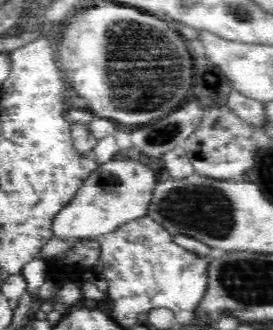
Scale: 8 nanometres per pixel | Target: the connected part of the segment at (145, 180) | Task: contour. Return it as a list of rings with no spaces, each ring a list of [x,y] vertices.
[[[116,157],[98,164],[79,187],[72,201],[69,201],[69,205],[54,218],[53,236],[63,240],[91,239],[109,234],[131,219],[146,216],[158,183],[156,171],[138,159]]]

